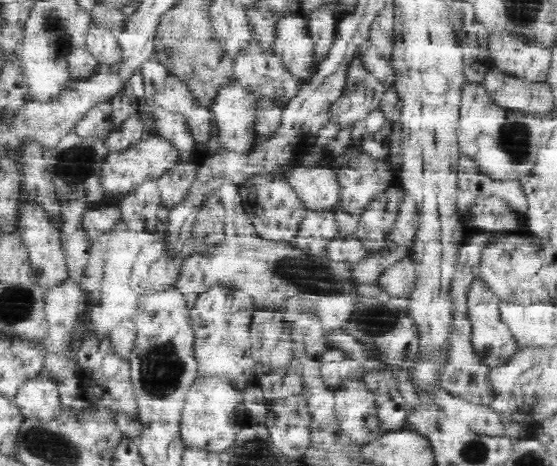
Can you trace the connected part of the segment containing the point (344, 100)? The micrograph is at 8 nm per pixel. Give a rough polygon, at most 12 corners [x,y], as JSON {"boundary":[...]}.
{"boundary":[[356,56],[332,121],[347,130],[378,107],[385,91]]}

